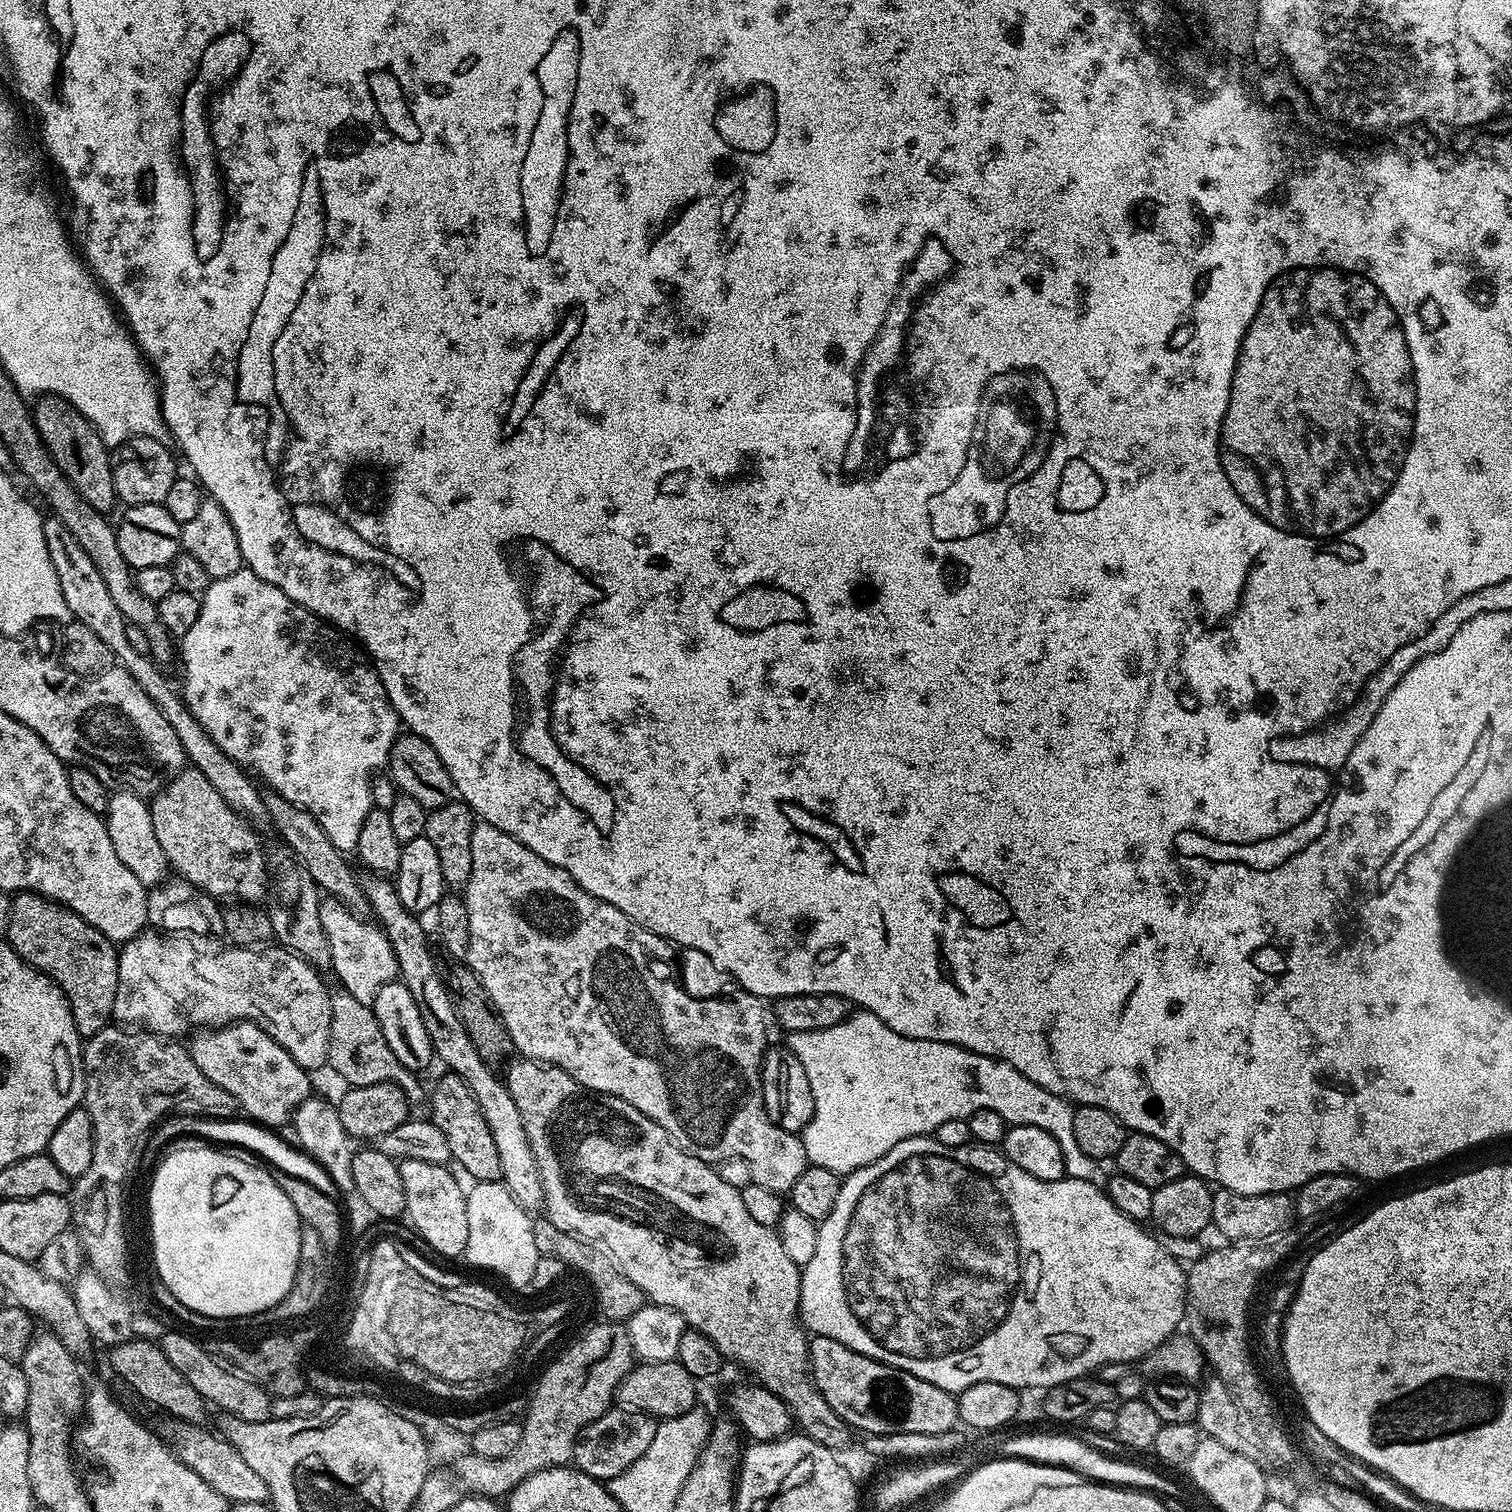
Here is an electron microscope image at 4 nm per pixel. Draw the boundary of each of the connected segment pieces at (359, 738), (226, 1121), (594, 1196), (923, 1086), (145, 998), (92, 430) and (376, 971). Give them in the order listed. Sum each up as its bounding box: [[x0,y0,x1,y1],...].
[[178,566,402,854],[147,1116,337,1197],[506,1058,850,1450],[787,1010,1106,1186],[111,930,330,1070],[31,398,118,514],[320,899,398,1005]]

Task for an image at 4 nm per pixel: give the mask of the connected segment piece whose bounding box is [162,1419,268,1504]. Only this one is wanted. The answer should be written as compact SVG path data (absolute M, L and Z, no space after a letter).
M169 1419L168 1425L162 1428L162 1435L169 1448L176 1454L177 1460L181 1460L206 1486L213 1488L222 1498L232 1504L262 1504L268 1500L266 1482L258 1478L258 1474L234 1450L229 1440L215 1431L206 1432L206 1428L199 1424L186 1424L182 1420Z

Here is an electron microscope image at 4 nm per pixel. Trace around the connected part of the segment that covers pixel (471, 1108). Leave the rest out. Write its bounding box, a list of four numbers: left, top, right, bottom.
[430,1074,500,1181]

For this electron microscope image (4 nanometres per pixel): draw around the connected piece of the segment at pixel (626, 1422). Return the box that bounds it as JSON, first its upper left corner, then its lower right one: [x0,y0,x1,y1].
[571,1406,657,1480]

